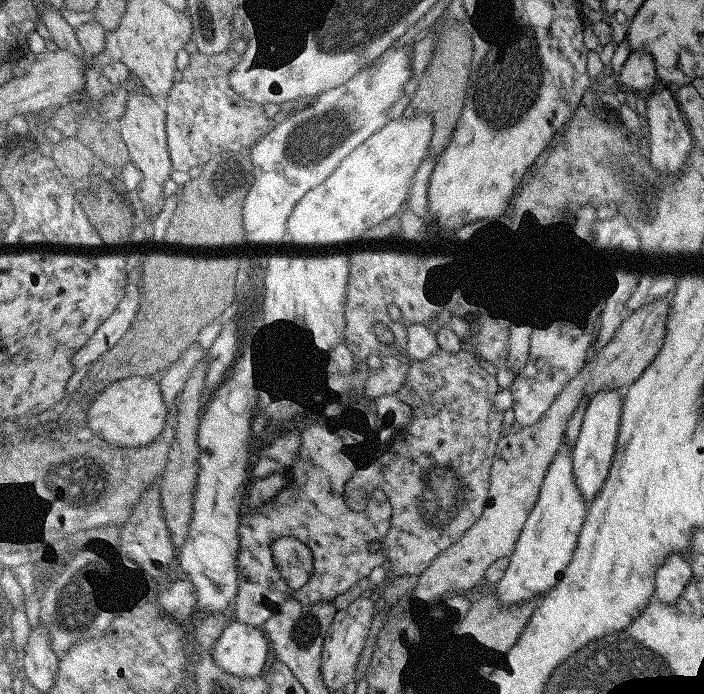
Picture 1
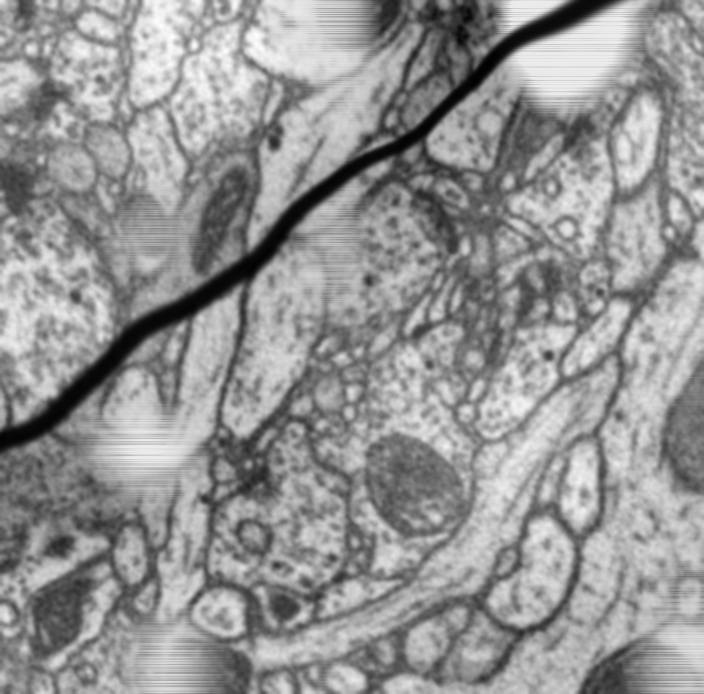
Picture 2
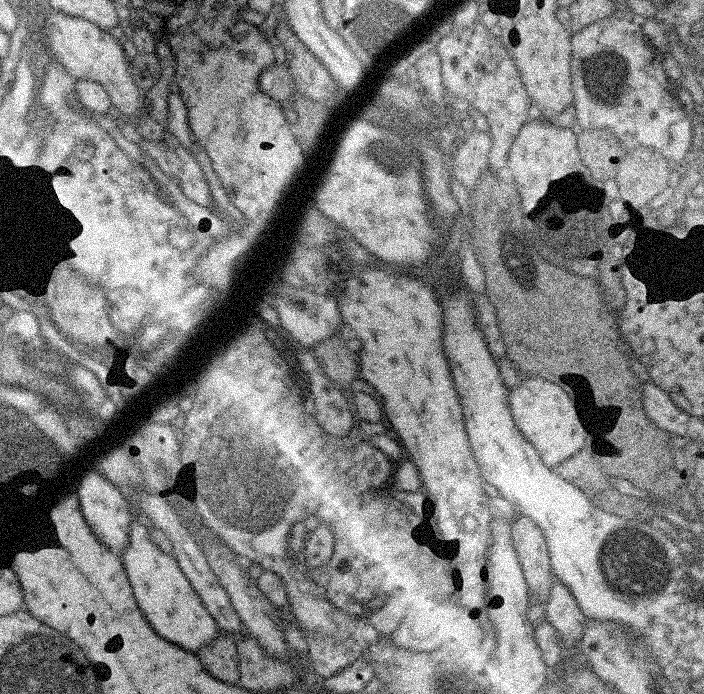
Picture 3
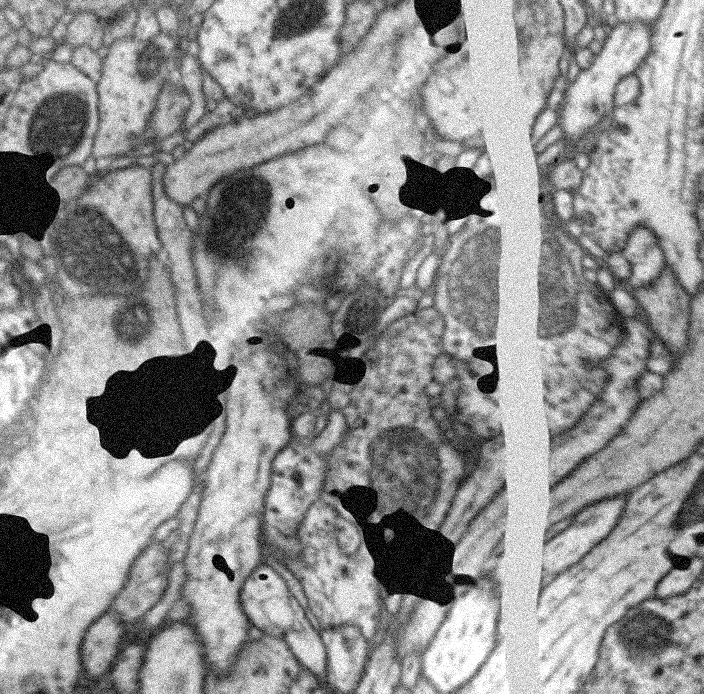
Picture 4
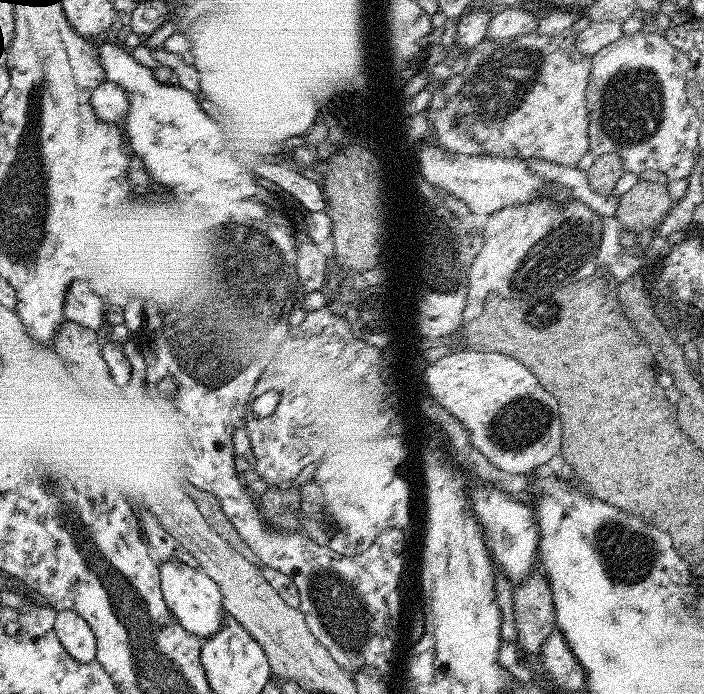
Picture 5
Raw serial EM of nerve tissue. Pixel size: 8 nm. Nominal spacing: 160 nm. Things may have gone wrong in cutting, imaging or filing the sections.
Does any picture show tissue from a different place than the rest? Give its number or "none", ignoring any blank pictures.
none

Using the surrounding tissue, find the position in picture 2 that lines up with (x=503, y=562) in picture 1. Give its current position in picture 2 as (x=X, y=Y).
(x=510, y=561)

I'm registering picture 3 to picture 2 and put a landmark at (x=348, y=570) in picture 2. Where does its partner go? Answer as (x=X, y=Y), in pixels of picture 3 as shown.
(x=321, y=577)

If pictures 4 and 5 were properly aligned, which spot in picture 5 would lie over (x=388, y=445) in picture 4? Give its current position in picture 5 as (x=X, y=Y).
(x=290, y=489)

